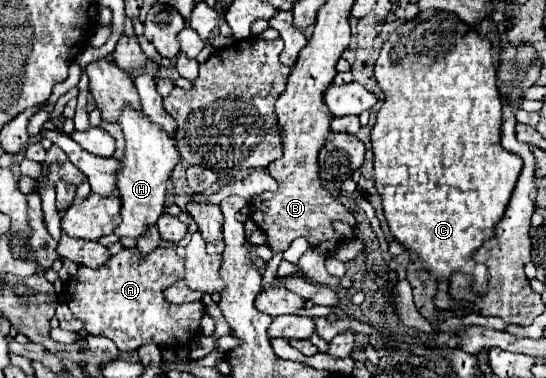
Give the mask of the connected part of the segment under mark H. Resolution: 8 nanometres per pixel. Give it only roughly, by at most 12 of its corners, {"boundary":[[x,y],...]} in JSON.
{"boundary":[[121,113],[121,225],[139,239],[165,209],[181,155],[159,125]]}

